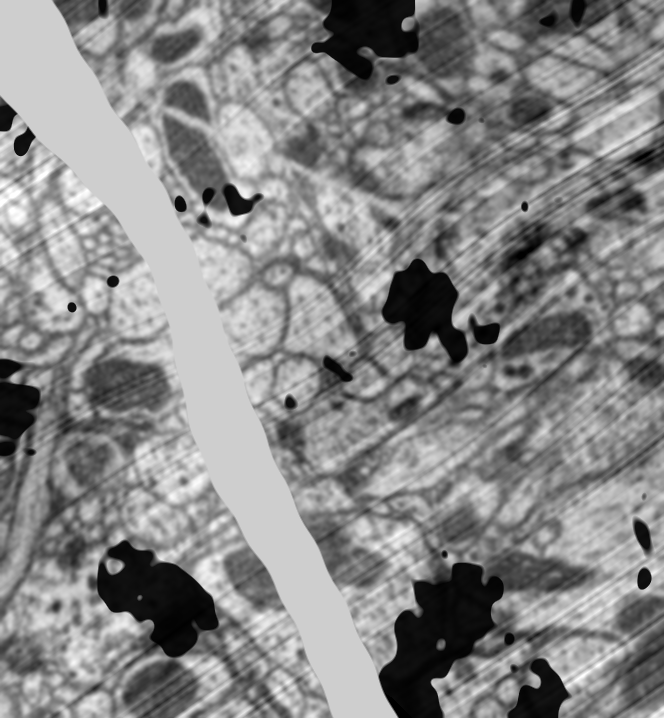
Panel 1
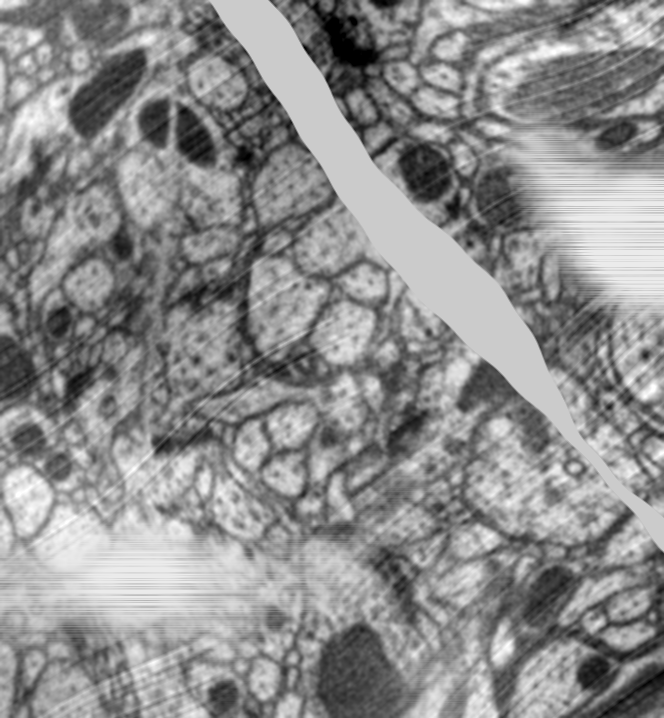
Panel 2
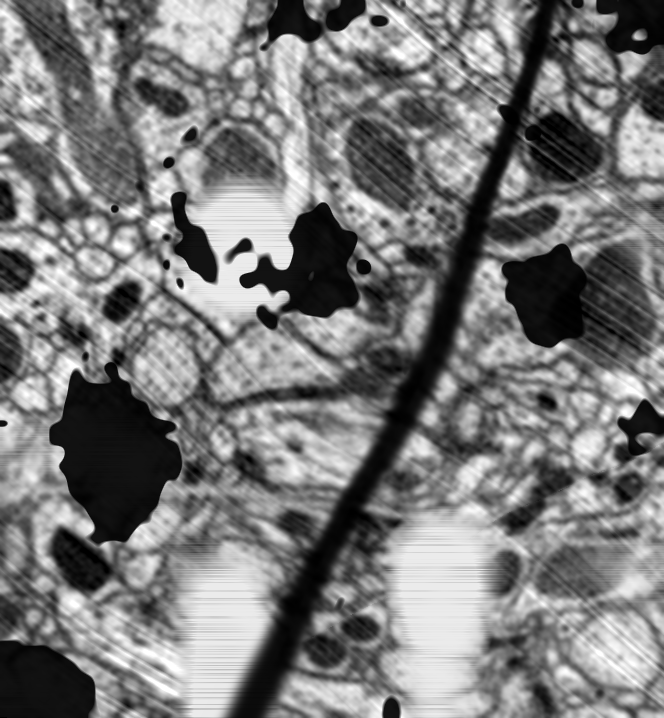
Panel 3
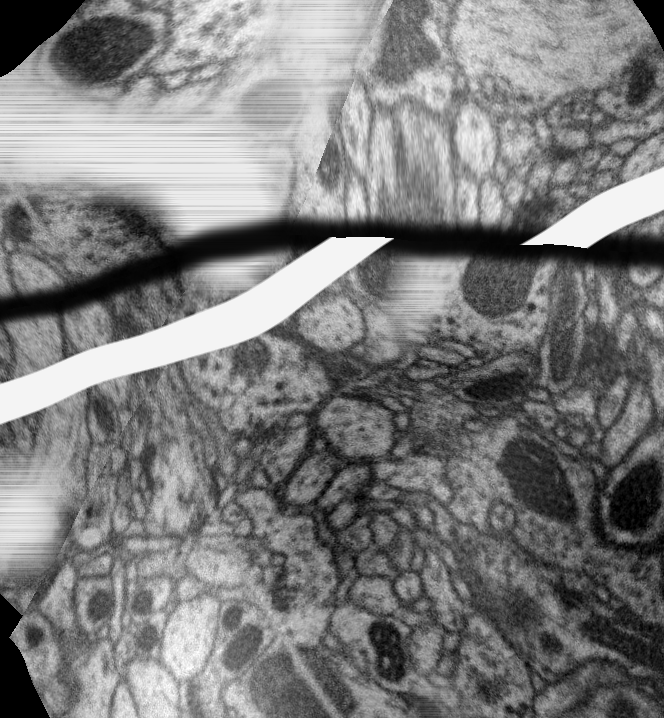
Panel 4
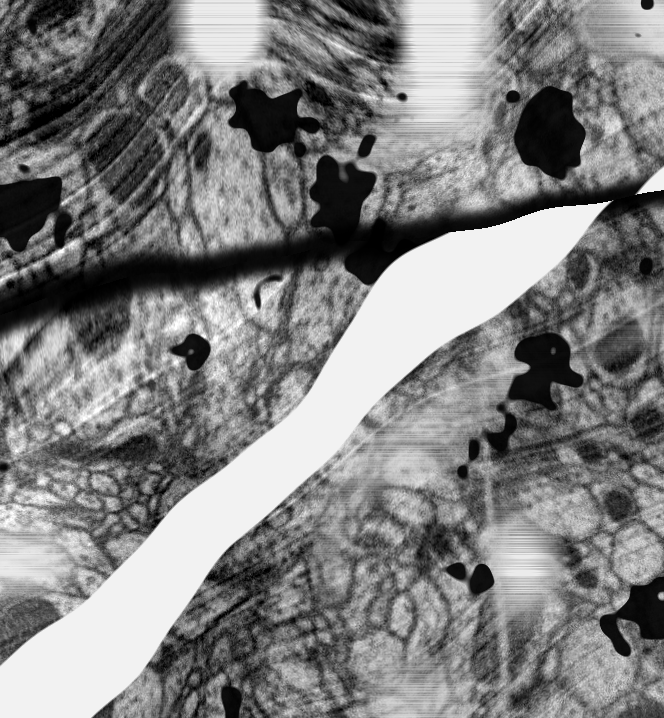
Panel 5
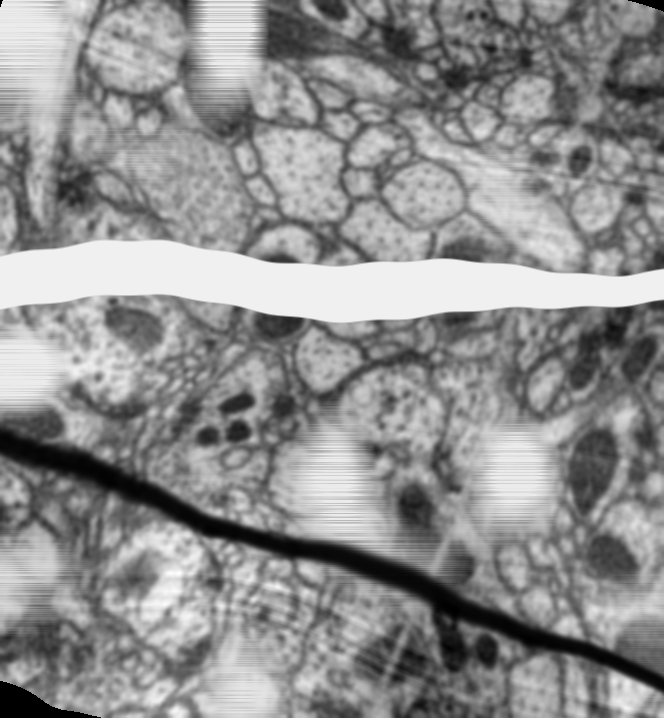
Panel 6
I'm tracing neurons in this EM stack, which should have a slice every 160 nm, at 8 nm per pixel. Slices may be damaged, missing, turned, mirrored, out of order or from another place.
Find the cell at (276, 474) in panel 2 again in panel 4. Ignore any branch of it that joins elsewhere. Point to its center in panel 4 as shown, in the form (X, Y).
(351, 479)

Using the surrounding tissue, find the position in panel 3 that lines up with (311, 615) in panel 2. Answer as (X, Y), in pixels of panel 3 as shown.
(539, 365)

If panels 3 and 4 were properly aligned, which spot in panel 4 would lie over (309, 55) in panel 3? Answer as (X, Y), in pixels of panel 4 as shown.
(548, 183)

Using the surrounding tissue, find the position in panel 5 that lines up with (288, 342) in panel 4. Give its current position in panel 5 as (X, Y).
(305, 281)

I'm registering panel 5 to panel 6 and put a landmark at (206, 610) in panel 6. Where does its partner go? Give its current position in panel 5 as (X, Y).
(305, 679)

